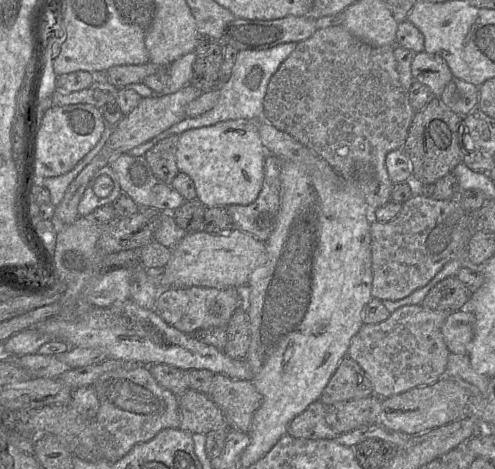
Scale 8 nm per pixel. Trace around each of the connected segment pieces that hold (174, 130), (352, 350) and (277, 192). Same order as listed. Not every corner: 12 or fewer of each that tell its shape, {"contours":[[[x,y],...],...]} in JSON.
{"contours":[[[297,43],[239,51],[211,110],[183,119],[128,153],[228,120],[264,119],[269,81]],[[406,305],[361,326],[347,355],[374,395],[444,377],[450,312]],[[267,154],[249,205],[227,207],[235,227],[267,242],[281,207],[281,160]]]}

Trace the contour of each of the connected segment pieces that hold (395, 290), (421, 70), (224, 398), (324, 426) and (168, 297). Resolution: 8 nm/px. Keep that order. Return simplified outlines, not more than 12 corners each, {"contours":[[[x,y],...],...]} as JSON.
{"contours":[[[461,191],[371,223],[372,296],[400,300],[468,263]],[[415,54],[414,80],[439,97],[454,78],[443,58]],[[215,374],[208,395],[228,430],[249,432],[262,395]],[[311,403],[288,425],[295,438],[335,440],[326,406]],[[164,288],[154,311],[186,334],[227,326],[237,288]]]}

